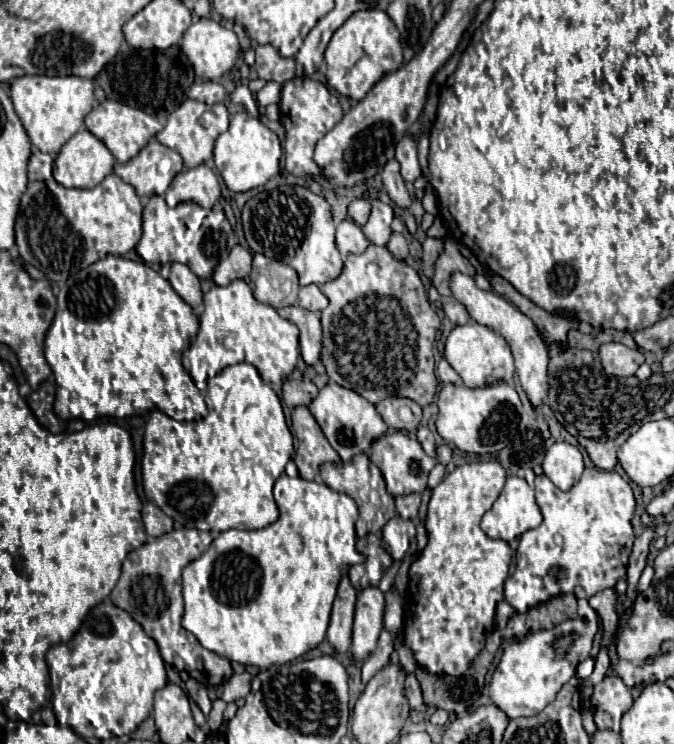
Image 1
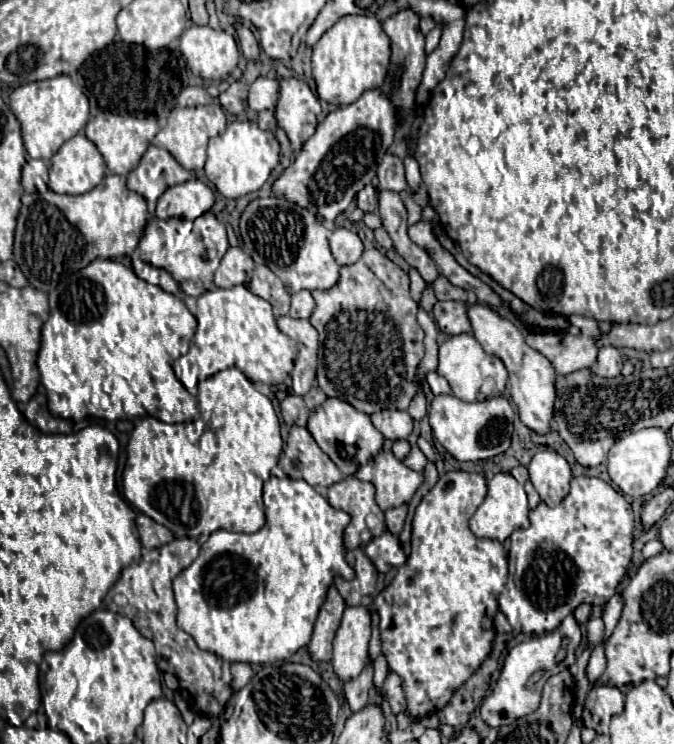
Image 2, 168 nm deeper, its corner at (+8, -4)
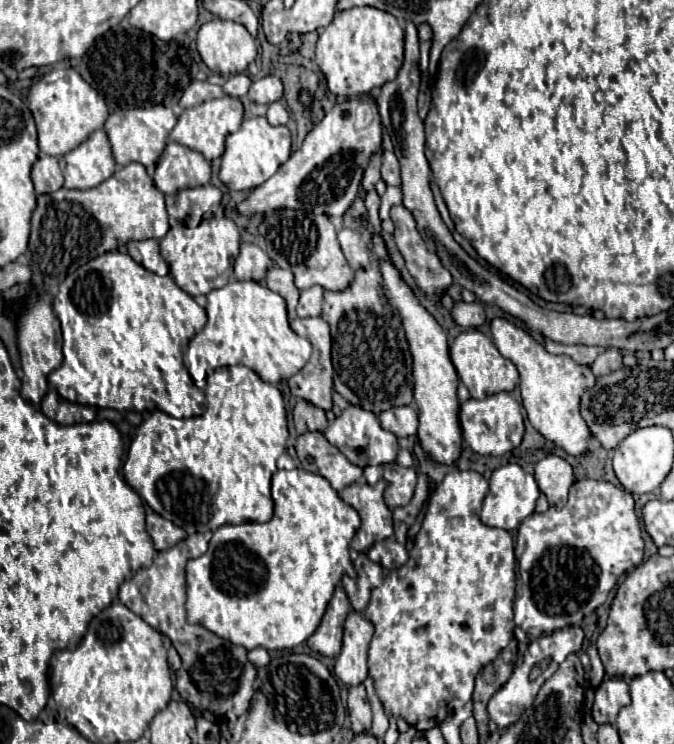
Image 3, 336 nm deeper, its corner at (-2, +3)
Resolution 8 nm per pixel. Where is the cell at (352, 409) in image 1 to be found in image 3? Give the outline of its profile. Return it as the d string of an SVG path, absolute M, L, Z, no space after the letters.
M350 405L340 417L334 419L334 423L330 423L330 427L326 429L324 437L334 445L338 447L346 459L358 467L366 467L366 465L386 465L386 463L394 463L396 461L396 453L398 453L398 441L396 441L396 435L382 429L376 415L362 409L362 407L356 407L356 405Z

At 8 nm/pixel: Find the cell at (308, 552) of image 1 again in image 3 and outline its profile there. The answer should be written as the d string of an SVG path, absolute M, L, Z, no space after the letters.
M282 469L272 475L271 496L274 515L268 523L222 525L214 531L208 551L188 561L186 567L188 621L248 651L254 647L292 649L304 643L320 625L336 583L343 575L356 577L350 559L350 541L360 527L360 517L338 497L322 475L304 469Z

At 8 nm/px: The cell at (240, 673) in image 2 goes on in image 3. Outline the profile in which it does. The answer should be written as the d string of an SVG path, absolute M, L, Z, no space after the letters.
M262 647L252 649L252 651L248 653L248 659L250 659L256 667L264 667L264 665L268 665L268 661L270 661L268 651L266 651L266 649L262 649Z

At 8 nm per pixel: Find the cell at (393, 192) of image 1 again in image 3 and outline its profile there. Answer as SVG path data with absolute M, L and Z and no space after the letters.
M394 205L390 209L390 219L396 225L394 243L402 253L418 289L428 297L440 297L446 293L446 289L452 285L452 275L440 263L440 259L426 249L422 237L416 231L412 213L402 205Z

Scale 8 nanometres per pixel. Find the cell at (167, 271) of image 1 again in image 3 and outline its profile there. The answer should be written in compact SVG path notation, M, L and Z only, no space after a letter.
M144 239L144 241L128 241L126 253L140 265L144 265L148 271L154 271L157 275L169 274L168 264L160 255L160 245L156 239Z

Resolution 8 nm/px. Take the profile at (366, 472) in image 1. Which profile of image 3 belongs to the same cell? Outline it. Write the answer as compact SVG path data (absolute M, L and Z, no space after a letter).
M360 481L360 483L348 485L340 493L342 501L352 505L362 519L362 527L358 529L350 544L353 551L368 552L376 541L384 541L394 533L392 513L382 499L382 491L384 491L382 483L368 485Z

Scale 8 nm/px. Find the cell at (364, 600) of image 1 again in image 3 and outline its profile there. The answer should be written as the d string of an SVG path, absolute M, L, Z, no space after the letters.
M350 611L344 625L344 645L334 665L334 673L344 685L360 685L368 677L366 657L372 635L372 623L366 621L362 613Z

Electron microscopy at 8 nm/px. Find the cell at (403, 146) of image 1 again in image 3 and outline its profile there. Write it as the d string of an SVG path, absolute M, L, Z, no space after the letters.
M384 151L380 175L386 181L386 185L400 185L400 165L392 151Z

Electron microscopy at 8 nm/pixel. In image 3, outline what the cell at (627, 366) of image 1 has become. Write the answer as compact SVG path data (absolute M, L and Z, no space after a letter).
M606 349L602 355L596 357L596 361L590 365L592 373L596 377L602 377L602 375L610 375L614 371L618 371L622 367L622 355L618 349Z

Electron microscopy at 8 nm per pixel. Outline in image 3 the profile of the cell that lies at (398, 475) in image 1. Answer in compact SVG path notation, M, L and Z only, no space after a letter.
M396 463L382 465L382 467L366 467L364 477L370 485L384 479L384 483L386 483L384 501L390 509L408 505L414 495L414 489L416 489L416 471L400 467Z

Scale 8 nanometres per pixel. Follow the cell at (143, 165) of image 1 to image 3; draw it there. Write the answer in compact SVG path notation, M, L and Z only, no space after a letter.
M170 141L154 171L154 183L164 195L176 195L182 189L210 183L212 167L202 153Z

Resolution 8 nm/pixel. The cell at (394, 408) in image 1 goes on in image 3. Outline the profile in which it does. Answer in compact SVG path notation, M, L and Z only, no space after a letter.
M394 407L378 415L380 425L394 433L396 437L410 437L416 435L418 429L418 413L414 407Z

